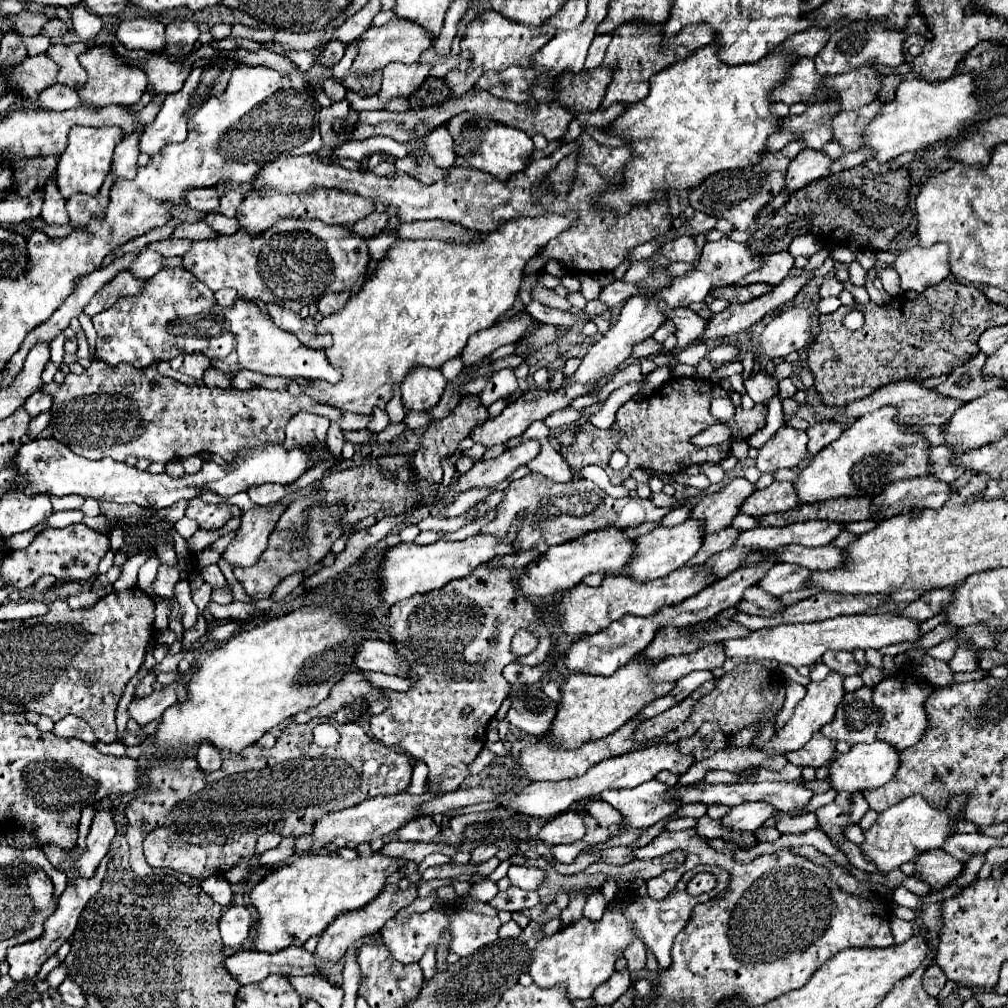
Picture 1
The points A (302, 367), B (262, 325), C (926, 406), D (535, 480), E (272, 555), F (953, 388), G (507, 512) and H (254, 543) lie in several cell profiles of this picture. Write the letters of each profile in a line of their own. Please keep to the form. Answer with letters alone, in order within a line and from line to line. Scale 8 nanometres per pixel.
A B
C
D G
E
F
H

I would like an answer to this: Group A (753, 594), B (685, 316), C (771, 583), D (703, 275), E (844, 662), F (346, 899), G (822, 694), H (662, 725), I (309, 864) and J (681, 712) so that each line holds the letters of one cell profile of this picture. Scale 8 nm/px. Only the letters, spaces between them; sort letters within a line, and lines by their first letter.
A
B
C
D
E
F I
G
H J

